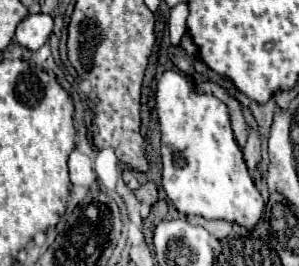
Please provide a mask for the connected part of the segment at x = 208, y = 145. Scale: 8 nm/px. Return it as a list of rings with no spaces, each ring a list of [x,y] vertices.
[[[166,71],[156,85],[156,111],[162,129],[162,187],[174,207],[186,215],[200,215],[204,219],[224,219],[252,229],[262,217],[264,199],[254,187],[242,151],[234,141],[226,105],[214,95],[194,93],[194,85],[190,79],[186,79],[186,75],[180,75],[178,71]]]

